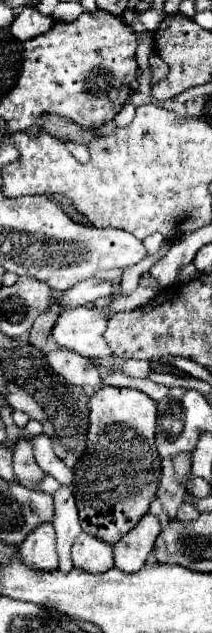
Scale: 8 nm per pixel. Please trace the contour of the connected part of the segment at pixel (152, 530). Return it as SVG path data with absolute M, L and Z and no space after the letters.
M146 513L140 519L140 523L114 545L114 567L118 567L124 573L138 571L152 553L158 535L160 535L158 517Z

